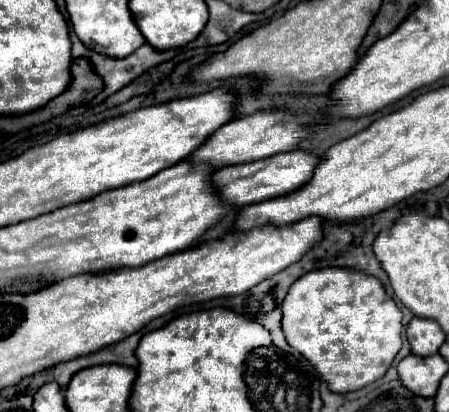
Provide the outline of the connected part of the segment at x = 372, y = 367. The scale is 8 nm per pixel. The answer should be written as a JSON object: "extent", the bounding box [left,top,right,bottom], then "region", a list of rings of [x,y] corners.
{"extent":[282,269,402,393],"region":[[[320,269],[296,279],[282,303],[282,331],[294,347],[330,385],[334,393],[362,389],[382,379],[402,347],[402,309],[384,291],[380,279],[354,269]]]}

